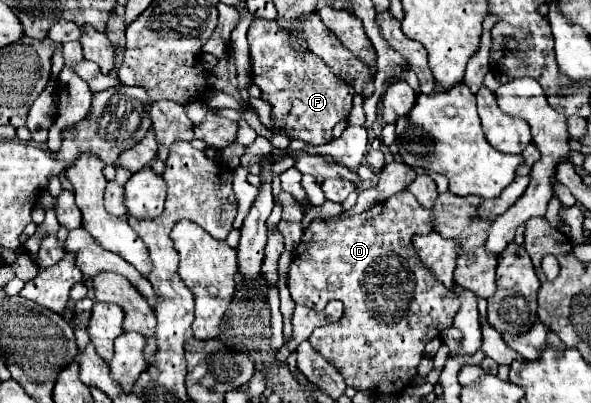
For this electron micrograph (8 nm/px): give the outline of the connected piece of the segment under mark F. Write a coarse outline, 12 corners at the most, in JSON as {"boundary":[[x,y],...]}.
{"boundary":[[276,20],[248,30],[274,130],[326,144],[354,90]]}

